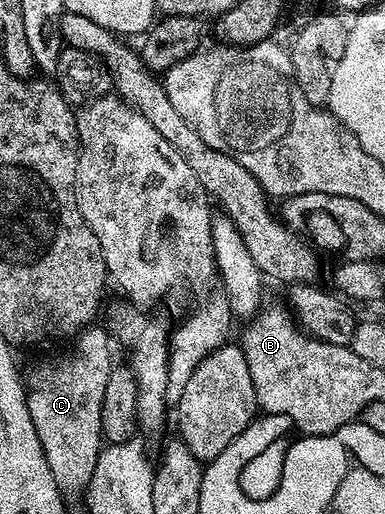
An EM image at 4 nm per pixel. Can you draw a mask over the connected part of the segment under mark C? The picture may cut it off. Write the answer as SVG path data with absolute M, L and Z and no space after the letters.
M88 326L74 337L72 344L75 345L72 346L71 352L65 353L64 356L55 356L52 360L43 360L25 372L29 418L33 418L33 430L37 430L37 438L41 438L41 450L45 450L45 462L49 462L53 482L57 482L57 490L64 498L82 497L86 493L87 485L97 466L101 445L104 443L101 430L101 398L105 398L105 382L109 382L113 367L113 340L106 327L95 327Z

